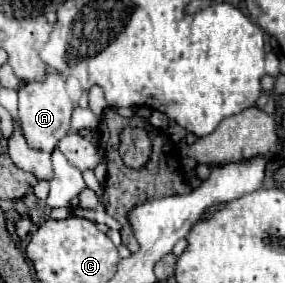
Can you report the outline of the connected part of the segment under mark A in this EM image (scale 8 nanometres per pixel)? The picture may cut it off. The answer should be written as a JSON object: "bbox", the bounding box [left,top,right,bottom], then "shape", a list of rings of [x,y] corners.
{"bbox":[19,73,89,151],"shape":[[[61,73],[47,75],[45,81],[33,81],[19,89],[19,119],[23,123],[23,133],[27,145],[41,151],[53,151],[57,141],[69,133],[69,119],[73,111],[71,100],[77,101],[75,107],[88,107],[89,93],[81,89],[79,81],[74,77],[67,77]]]}

